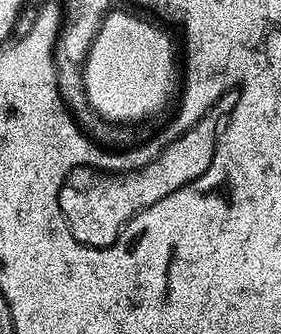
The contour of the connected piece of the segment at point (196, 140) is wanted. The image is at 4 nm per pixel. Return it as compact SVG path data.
M201 118L141 168L122 172L93 170L90 176L85 168L72 169L65 175L65 182L59 190L59 206L71 234L89 248L110 248L117 243L121 231L140 212L147 210L147 206L155 206L155 202L167 198L167 194L175 194L175 190L195 182L195 178L211 166L218 135L218 125L208 124L205 118Z

